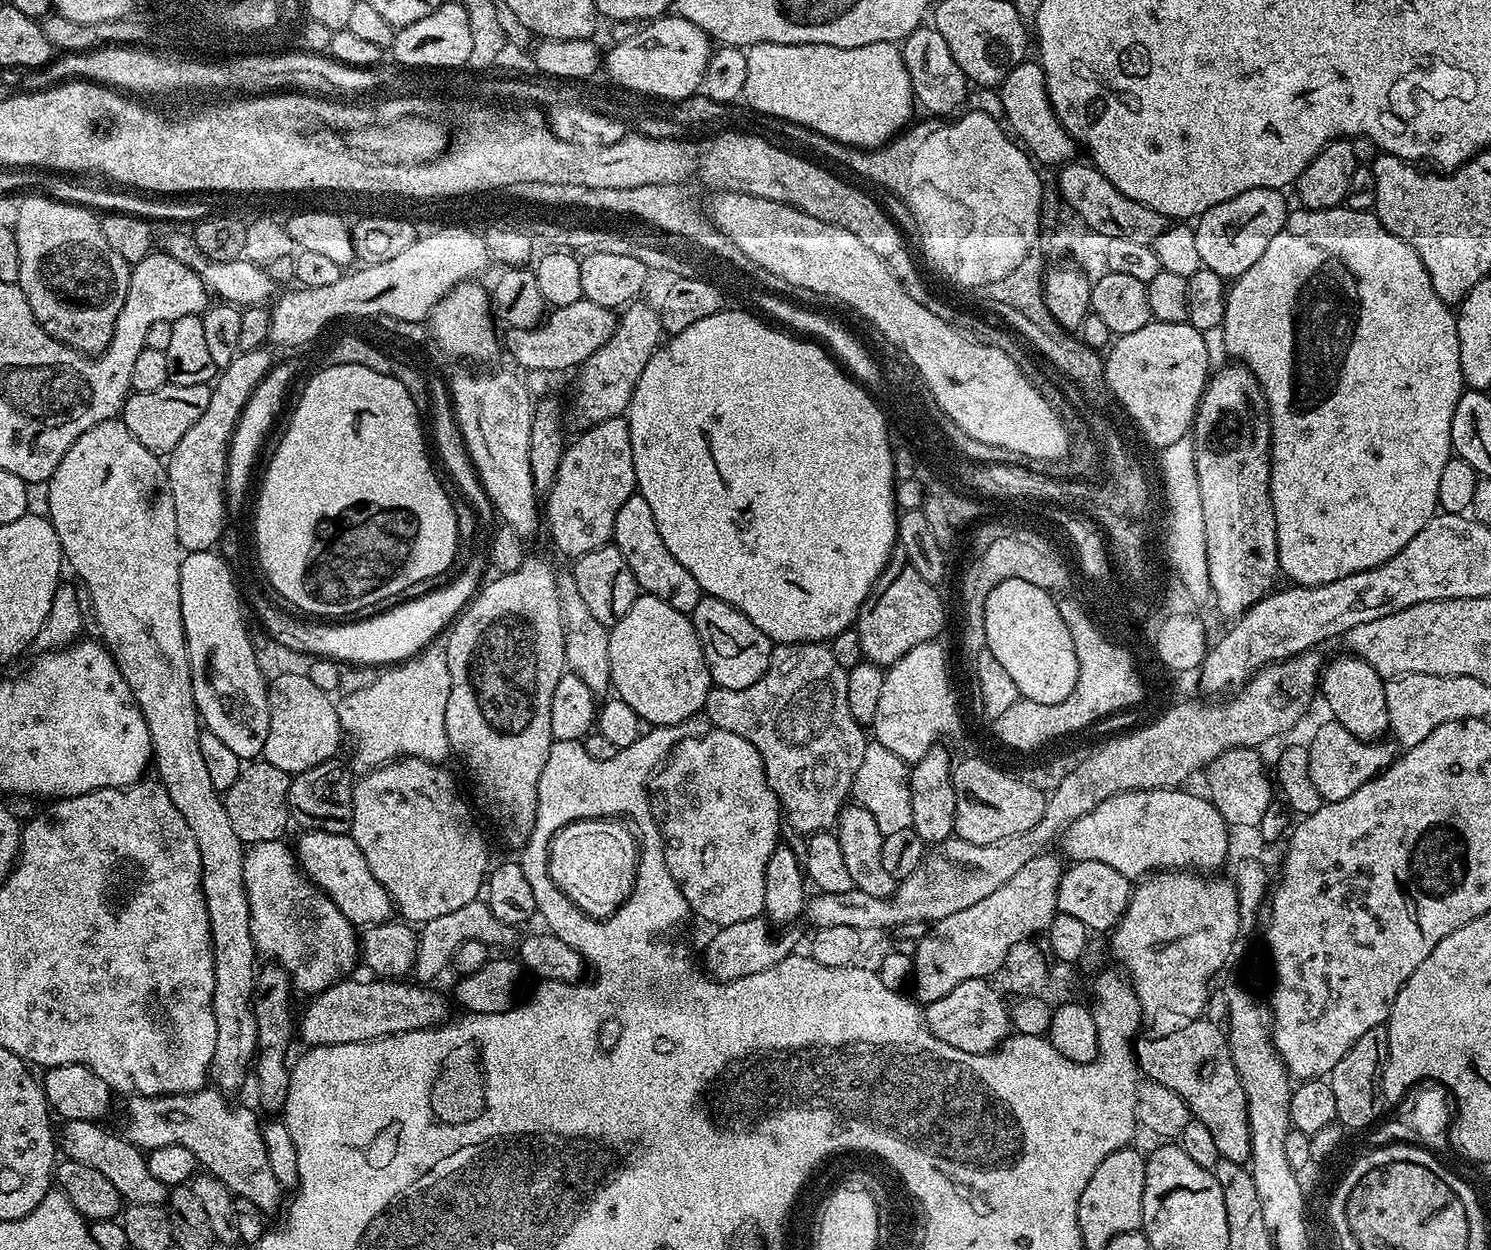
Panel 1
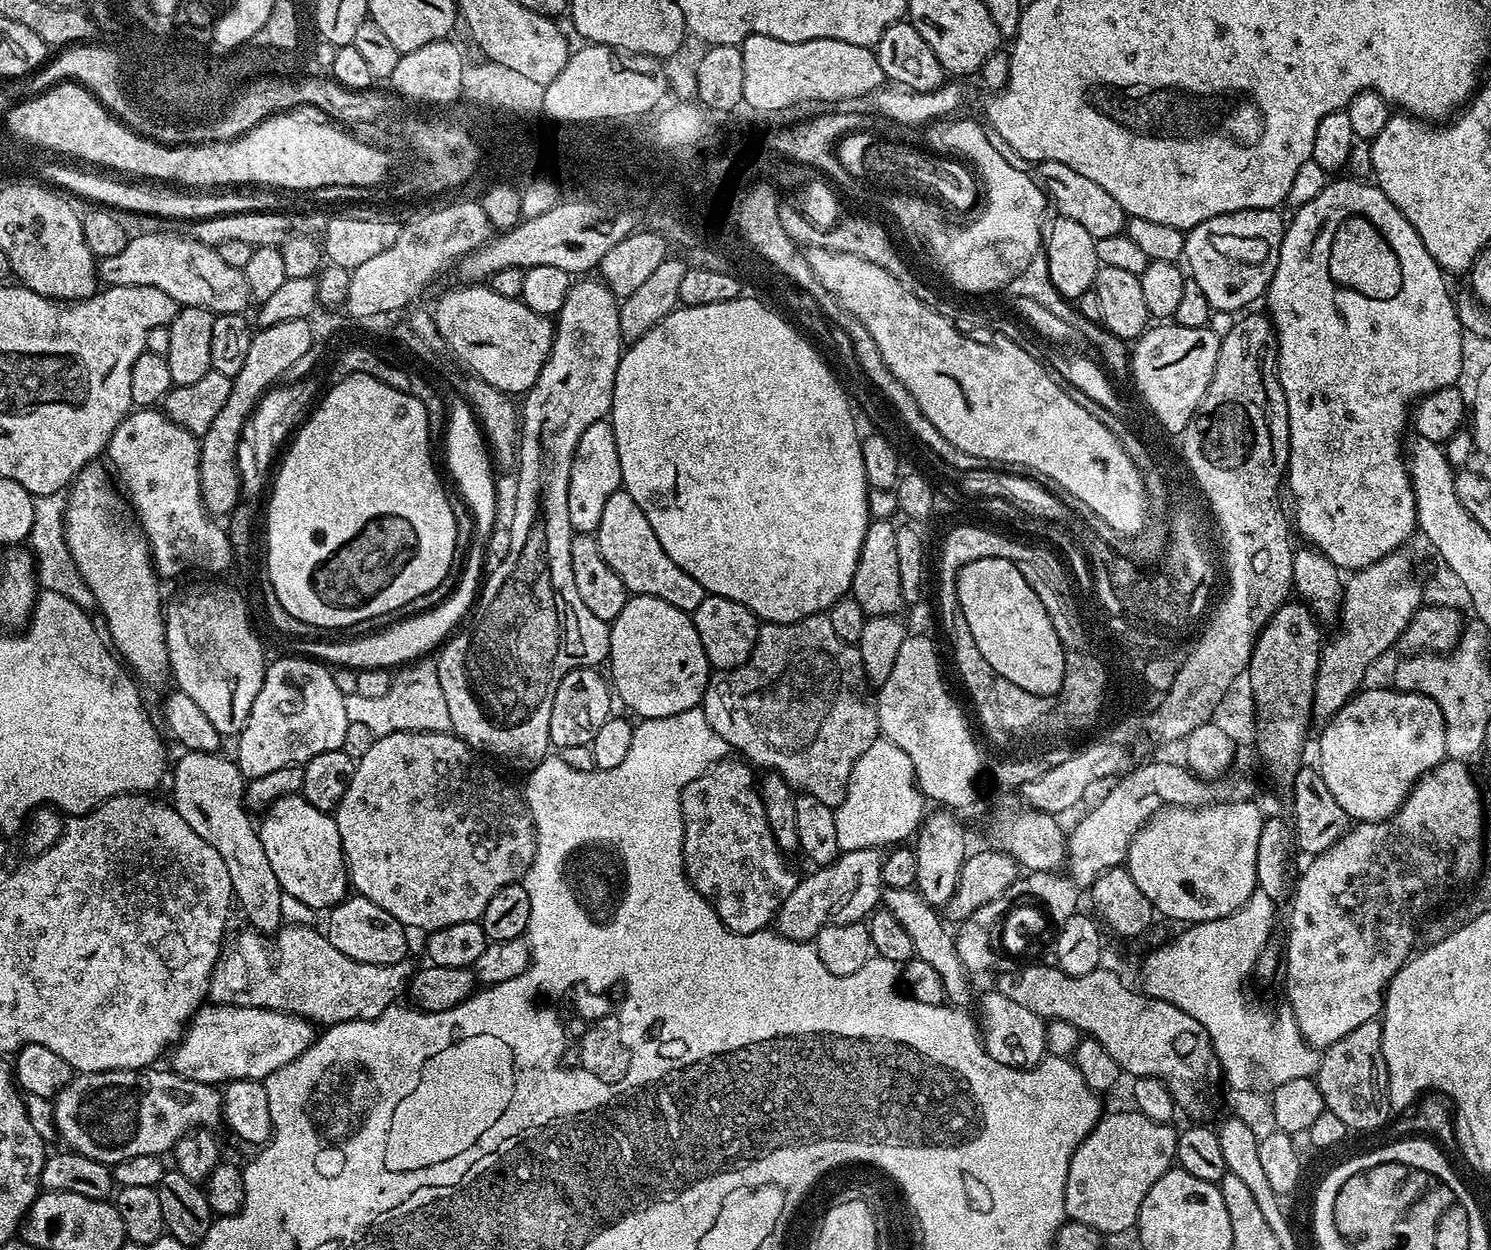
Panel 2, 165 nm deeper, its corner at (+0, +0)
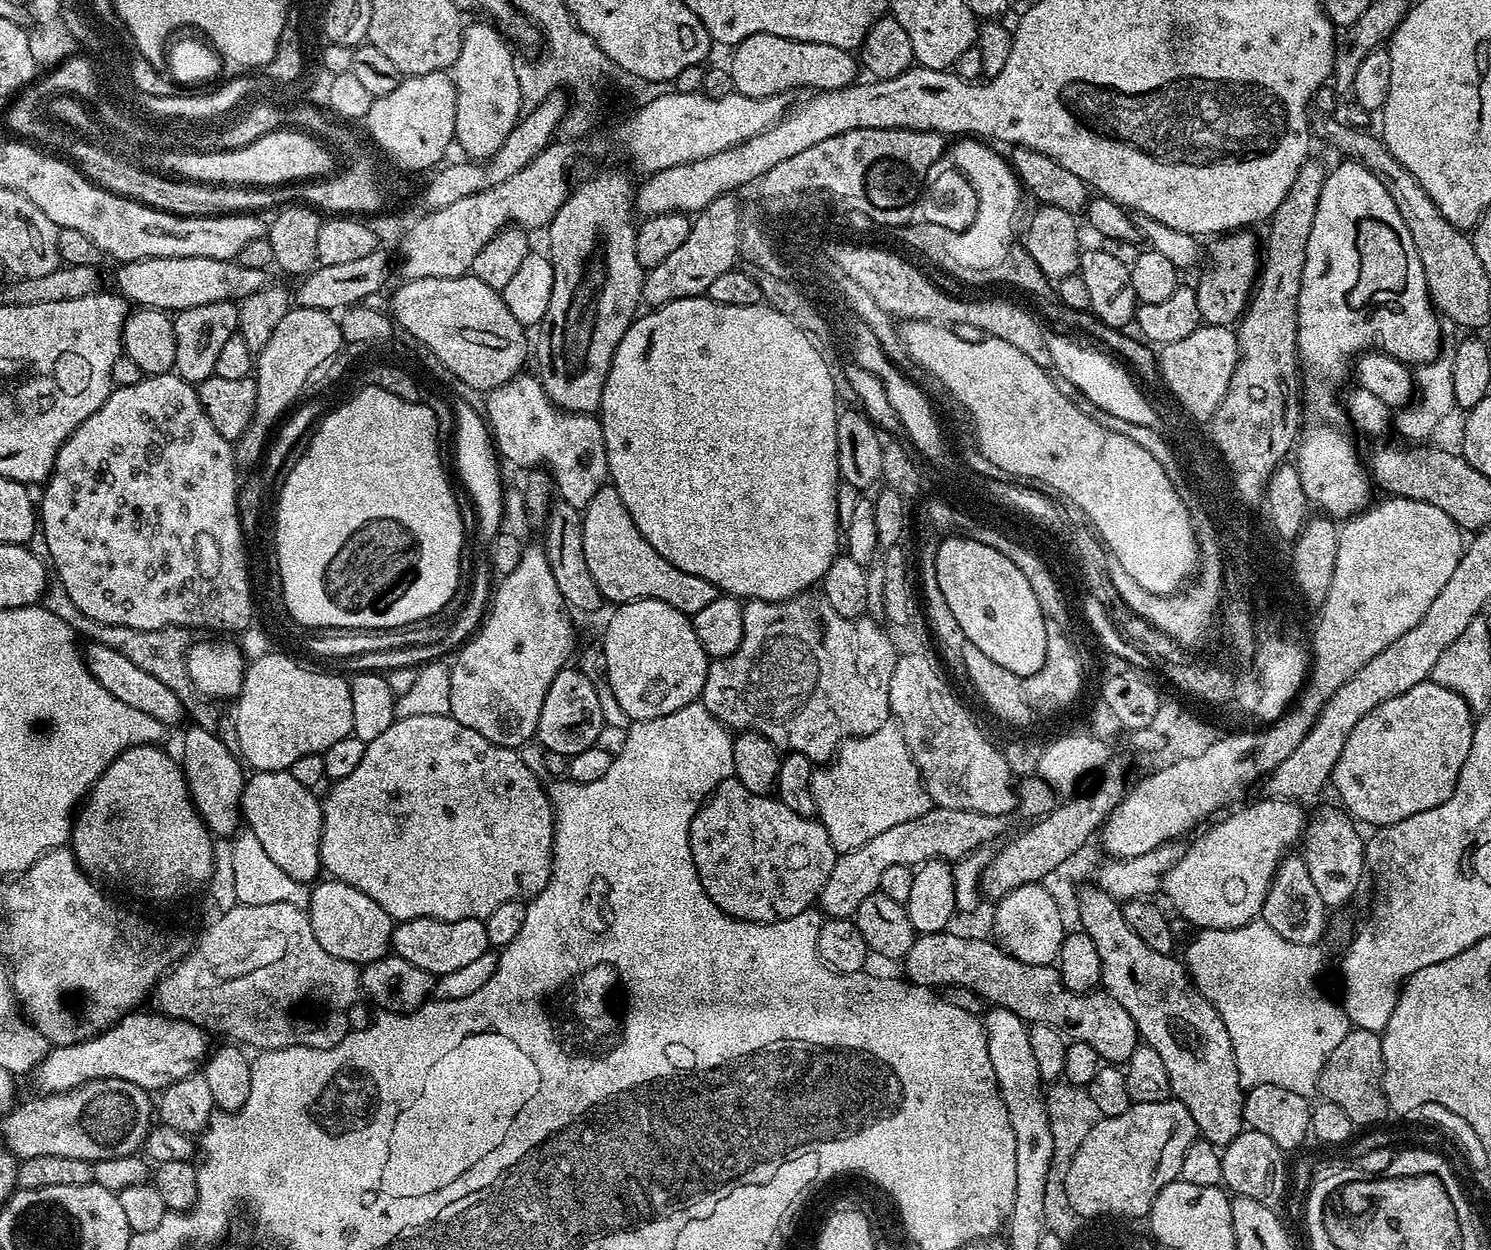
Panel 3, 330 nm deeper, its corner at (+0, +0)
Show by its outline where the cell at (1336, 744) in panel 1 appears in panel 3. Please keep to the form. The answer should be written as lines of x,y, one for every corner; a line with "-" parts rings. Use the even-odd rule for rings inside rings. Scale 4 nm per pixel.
1431,678
1424,680
1394,698
1386,698
1386,702
1374,706
1374,710
1354,726
1346,746
1342,746
1342,754
1338,754
1331,787
1336,787
1339,803
1353,821
1376,828
1385,828
1388,824
1402,822
1402,818
1422,814
1422,810
1442,806
1442,802
1454,794
1462,762
1466,762
1466,754
1470,754
1473,727
1473,710
1460,693
1436,684

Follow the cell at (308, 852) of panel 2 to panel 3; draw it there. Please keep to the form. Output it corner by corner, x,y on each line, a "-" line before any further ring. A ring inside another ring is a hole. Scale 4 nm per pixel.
287,770
253,771
245,779
240,799
243,823
247,831
258,838
262,850
266,850
270,857
270,862
274,862
285,874
290,874
290,878
305,886
311,885
322,872
320,835
324,809
316,795
313,789
302,786
302,782
297,782

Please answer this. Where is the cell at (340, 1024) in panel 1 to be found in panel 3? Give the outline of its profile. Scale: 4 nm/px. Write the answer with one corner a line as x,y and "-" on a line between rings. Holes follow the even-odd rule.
137,1010
128,1013
106,1031
77,1044
61,1044
53,1047
48,1056
36,1067
34,1079
41,1093
68,1092
91,1080
120,1078
122,1082
132,1082
149,1090
163,1090
167,1084
178,1082
193,1075
203,1065
210,1052
209,1033
185,1020
175,1020
172,1016
157,1014
155,1011

